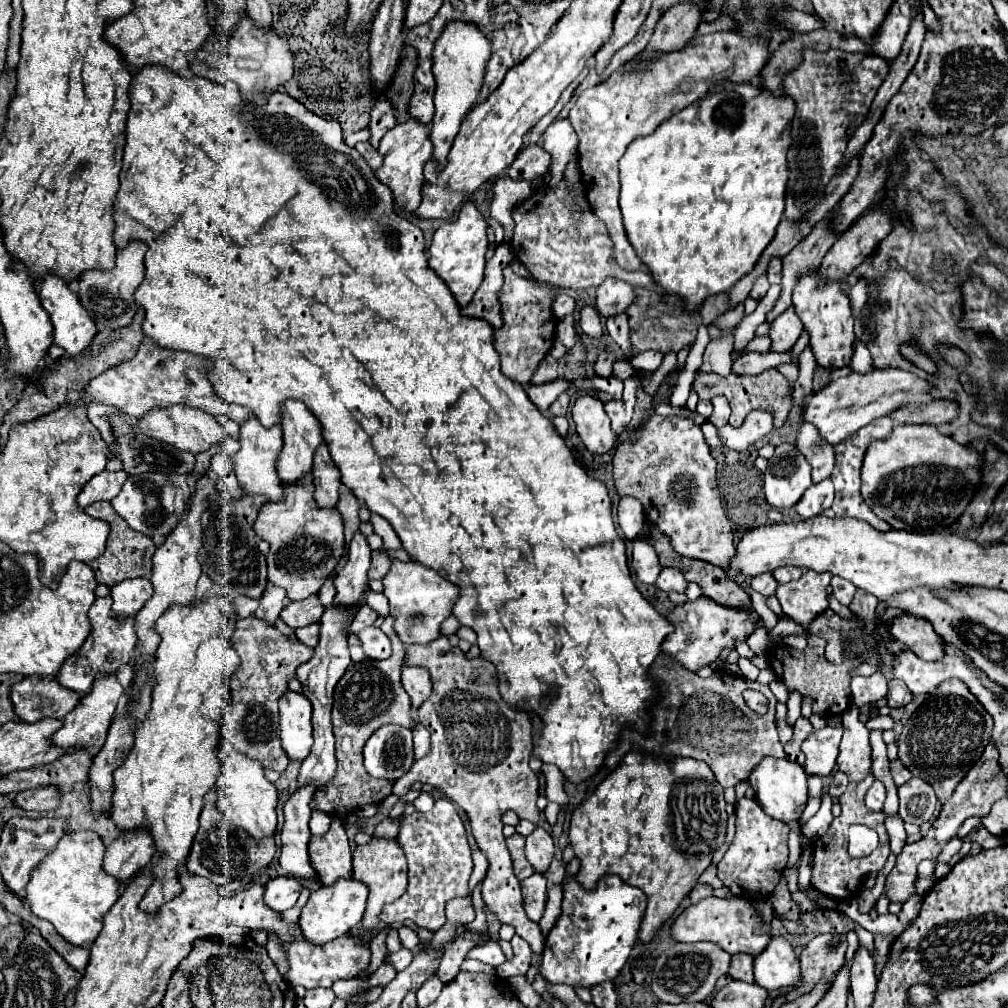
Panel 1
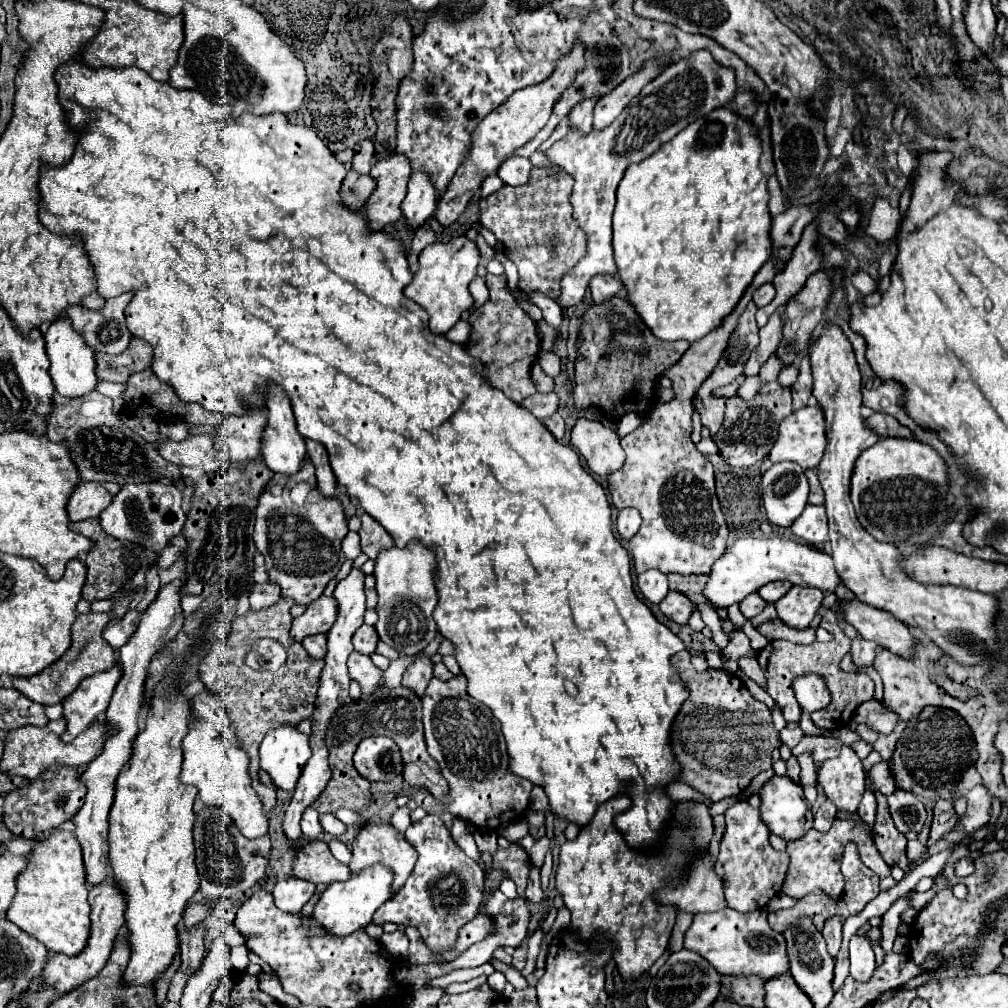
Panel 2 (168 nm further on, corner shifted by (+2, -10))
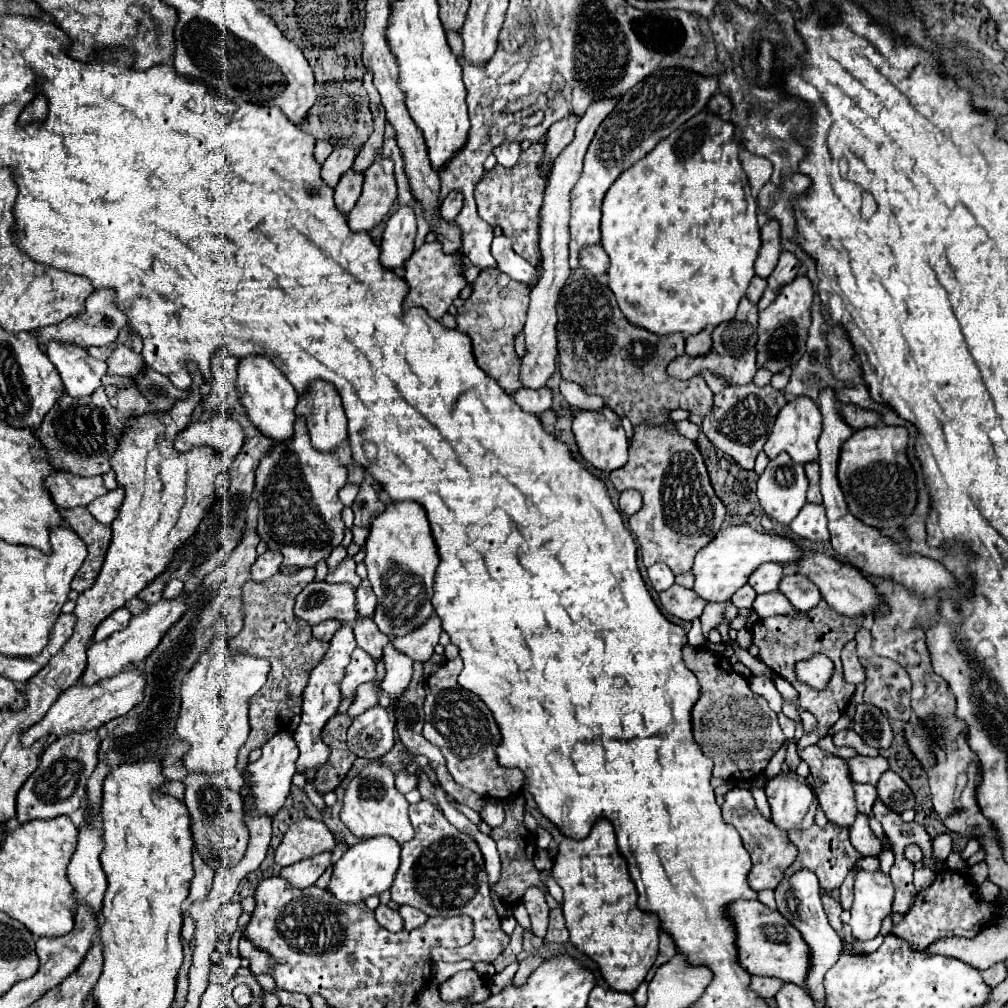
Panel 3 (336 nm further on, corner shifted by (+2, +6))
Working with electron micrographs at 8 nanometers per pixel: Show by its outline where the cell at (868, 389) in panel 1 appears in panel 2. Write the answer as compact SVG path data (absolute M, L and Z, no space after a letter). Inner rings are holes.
M818 404L792 412L784 418L784 424L780 424L778 440L768 458L772 462L790 460L800 464L804 470L816 468L828 444L824 424L824 412Z

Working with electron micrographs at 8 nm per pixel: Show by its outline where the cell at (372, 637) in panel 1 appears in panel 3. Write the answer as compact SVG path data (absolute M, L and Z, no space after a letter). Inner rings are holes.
M356 648L352 652L350 664L346 666L344 680L340 682L342 700L354 700L358 686L364 682L370 682L374 676L376 676L376 664L372 662L372 658L366 652Z

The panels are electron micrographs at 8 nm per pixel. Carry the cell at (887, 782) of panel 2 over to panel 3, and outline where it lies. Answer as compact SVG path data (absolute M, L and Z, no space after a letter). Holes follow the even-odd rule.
M854 756L848 760L848 774L856 784L876 784L886 770L888 770L888 760L882 756L878 758Z

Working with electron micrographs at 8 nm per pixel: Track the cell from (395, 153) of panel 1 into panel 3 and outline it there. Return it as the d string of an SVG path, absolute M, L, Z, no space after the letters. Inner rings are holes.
M376 158L376 162L364 172L364 190L356 206L348 214L348 226L352 232L368 232L380 224L394 200L396 200L396 180L394 162Z

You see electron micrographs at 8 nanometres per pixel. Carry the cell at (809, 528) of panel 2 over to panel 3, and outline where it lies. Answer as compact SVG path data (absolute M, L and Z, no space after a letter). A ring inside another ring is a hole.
M804 504L800 514L790 524L792 532L800 538L814 540L814 542L826 542L830 538L828 534L828 522L824 514L824 506L820 504Z

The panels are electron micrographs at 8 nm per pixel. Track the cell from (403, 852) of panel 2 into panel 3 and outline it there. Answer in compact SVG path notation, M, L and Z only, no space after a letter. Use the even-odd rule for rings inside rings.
M370 760L364 764L360 774L352 778L344 792L344 806L340 810L340 820L358 838L388 834L398 844L408 842L414 836L414 828L408 818L408 800L394 786L394 772L382 760Z

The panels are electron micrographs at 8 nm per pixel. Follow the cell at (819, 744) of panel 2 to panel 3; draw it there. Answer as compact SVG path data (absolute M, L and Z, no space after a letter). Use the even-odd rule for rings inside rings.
M842 730L834 736L834 746L850 746L854 748L860 756L878 756L879 750L876 748L868 748L862 744L862 740L858 740L858 736L852 730Z

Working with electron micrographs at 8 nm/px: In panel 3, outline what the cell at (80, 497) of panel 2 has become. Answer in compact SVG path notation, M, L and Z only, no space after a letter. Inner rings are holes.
M54 472L46 478L46 490L52 496L52 502L60 508L88 506L94 498L106 494L102 476L82 478L70 472Z

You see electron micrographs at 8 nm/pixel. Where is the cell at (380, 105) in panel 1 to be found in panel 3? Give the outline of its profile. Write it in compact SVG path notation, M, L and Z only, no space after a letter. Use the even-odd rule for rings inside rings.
M338 146L334 148L334 152L326 158L326 162L322 164L322 180L334 188L340 180L340 176L344 176L344 172L348 172L354 164L356 158L356 150L350 146Z

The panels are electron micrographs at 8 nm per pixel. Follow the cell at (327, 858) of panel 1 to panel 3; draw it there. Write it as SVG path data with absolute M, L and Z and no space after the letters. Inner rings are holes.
M304 818L288 828L274 852L274 860L284 868L330 850L334 850L334 836L326 824L320 820Z

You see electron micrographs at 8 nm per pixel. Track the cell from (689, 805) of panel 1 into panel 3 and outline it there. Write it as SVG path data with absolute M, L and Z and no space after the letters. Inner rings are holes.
M598 820L584 840L564 838L552 872L564 892L562 914L570 942L598 964L602 978L612 990L634 994L656 962L660 922L656 914L642 912L636 906L638 892L630 880L626 860L618 852L612 824Z

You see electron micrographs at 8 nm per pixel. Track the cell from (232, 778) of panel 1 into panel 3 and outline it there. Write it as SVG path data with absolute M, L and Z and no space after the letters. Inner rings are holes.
M224 616L216 620L214 628L216 634L210 646L200 654L198 662L182 680L176 732L184 742L190 744L188 754L182 758L188 772L214 774L226 788L238 792L246 784L242 772L236 768L236 754L250 732L248 704L250 698L264 686L270 672L270 662L266 658L256 658L230 648L232 638L226 636Z

